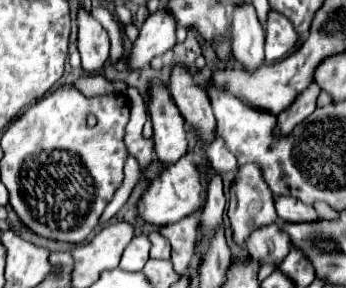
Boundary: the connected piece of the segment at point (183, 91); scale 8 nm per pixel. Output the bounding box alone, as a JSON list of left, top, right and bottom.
[170,65,216,139]

